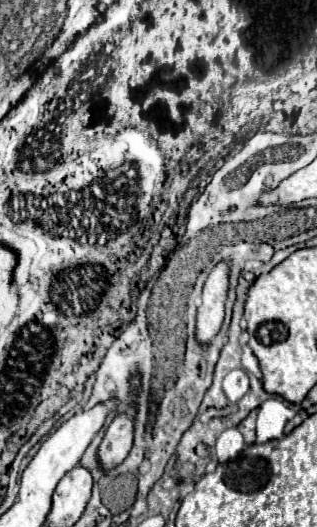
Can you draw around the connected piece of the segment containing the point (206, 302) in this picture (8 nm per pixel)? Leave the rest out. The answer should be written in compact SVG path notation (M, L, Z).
M225 261L215 265L203 287L201 305L197 309L197 331L195 331L195 337L203 347L213 341L213 337L219 333L223 325L223 307L229 287L227 269L229 265Z

